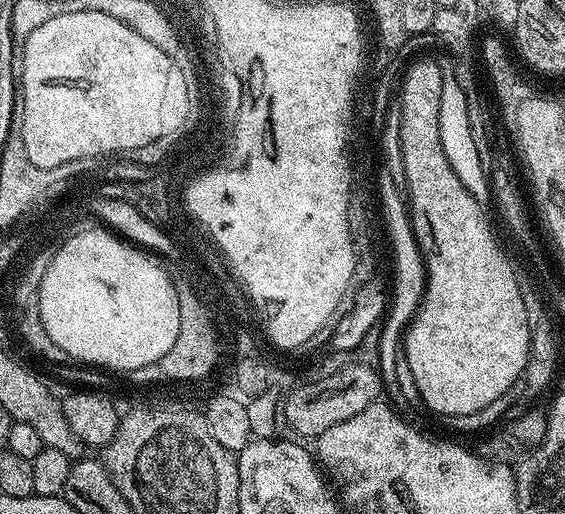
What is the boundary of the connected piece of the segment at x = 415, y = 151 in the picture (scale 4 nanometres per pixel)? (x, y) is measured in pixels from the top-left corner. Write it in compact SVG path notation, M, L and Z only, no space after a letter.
M399 120L399 146L397 151L402 154L402 172L406 175L405 195L408 197L408 215L410 227L413 228L414 237L421 249L421 255L425 261L425 291L418 305L417 311L410 320L404 333L404 349L408 366L412 370L412 378L415 379L421 396L421 403L426 403L439 417L456 416L464 414L476 414L484 410L489 403L495 402L518 378L521 377L526 363L531 357L530 348L530 318L527 312L528 303L521 298L520 286L516 282L516 274L510 265L508 257L499 258L498 248L490 248L490 232L482 232L482 216L474 216L474 200L466 200L466 192L460 190L457 184L456 170L448 166L448 160L444 154L444 146L440 146L440 122L424 124L420 120Z

